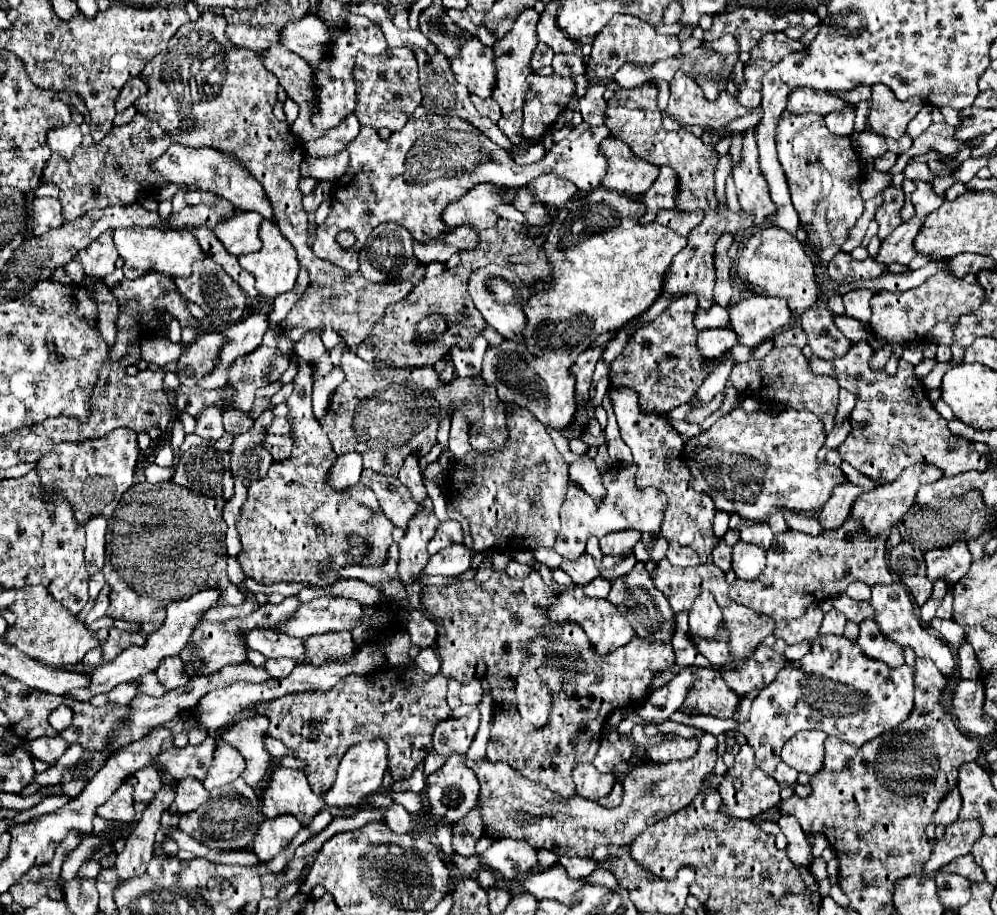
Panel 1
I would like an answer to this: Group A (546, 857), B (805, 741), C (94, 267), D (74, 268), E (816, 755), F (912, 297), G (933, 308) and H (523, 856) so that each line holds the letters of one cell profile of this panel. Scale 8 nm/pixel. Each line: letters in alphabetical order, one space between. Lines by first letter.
A
B E
C
D
F G
H

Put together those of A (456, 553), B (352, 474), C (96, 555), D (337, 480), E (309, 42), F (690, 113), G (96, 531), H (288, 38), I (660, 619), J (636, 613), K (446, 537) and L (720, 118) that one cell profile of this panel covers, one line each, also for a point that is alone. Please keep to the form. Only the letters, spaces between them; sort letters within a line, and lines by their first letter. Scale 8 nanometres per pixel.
A
B D
C G
E H
F L
I J
K

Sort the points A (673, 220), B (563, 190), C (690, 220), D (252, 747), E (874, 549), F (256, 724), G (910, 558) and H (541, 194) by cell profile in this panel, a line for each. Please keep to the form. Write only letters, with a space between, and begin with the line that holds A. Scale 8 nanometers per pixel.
A C
B H
D F
E
G

